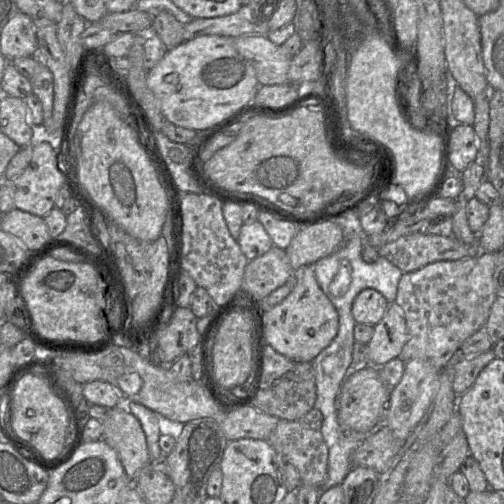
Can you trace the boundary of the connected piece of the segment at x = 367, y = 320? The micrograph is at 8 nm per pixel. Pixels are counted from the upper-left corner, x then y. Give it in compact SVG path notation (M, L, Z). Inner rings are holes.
M363 289L354 299L352 315L358 324L378 324L385 315L390 303L377 290Z

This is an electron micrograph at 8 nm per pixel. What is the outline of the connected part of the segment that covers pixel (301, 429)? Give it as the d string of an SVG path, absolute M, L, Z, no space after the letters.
M280 419L268 442L297 469L302 484L325 487L328 447L320 430L306 428L299 420Z

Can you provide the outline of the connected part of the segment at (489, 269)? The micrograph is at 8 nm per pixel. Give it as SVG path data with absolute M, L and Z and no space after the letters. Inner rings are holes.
M482 252L472 258L436 261L401 276L395 303L403 310L408 339L399 358L431 362L443 370L460 354L463 342L484 327L498 296L493 274L497 252Z

